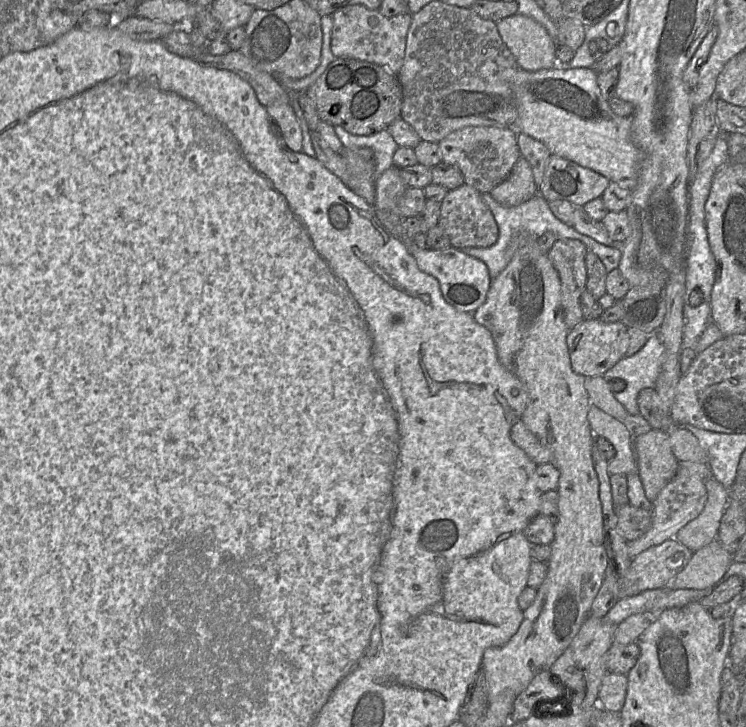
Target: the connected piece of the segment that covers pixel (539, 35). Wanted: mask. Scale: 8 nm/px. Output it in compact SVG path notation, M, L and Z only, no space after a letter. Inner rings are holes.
M515 14L498 20L496 27L521 68L538 71L560 65L555 52L556 39L533 18Z

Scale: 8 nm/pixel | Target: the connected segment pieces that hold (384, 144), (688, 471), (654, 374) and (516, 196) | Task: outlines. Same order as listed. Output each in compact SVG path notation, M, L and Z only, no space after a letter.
M333 126L336 136L345 148L357 149L367 147L374 152L375 172L374 181L378 180L381 174L393 166L393 155L399 145L393 139L388 130L382 130L369 136L354 135L347 132L341 126Z
M681 461L678 464L674 477L660 491L652 502L652 522L649 530L640 538L628 541L628 553L635 557L651 546L676 538L679 529L697 518L703 511L707 501L705 482L712 477L712 471L708 462Z
M655 332L638 352L617 362L602 377L607 382L622 379L627 382L629 389L637 392L654 388L661 371L664 351L664 345Z
M520 156L507 179L493 188L492 198L505 207L519 205L538 192L528 161Z

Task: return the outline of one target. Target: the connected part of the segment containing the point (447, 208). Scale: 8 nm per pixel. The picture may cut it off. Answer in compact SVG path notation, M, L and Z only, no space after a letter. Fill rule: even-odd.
M467 184L449 190L441 201L438 224L450 239L454 248L489 247L498 239L498 226L490 208L484 202L481 192Z

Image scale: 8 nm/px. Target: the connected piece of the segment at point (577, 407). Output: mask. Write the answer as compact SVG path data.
M536 239L520 242L507 266L492 281L485 302L473 313L476 322L492 334L501 364L517 376L529 396L521 422L552 452L552 463L559 470L557 492L558 515L554 519L555 537L547 561L547 574L537 588L536 596L526 610L523 621L507 644L490 647L484 651L484 672L488 697L512 692L517 697L542 671L549 671L554 662L565 652L590 616L592 604L602 586L609 560L604 542L603 514L599 498L599 480L594 468L592 448L594 434L587 418L591 406L585 389L586 377L575 373L571 366L566 337L567 327L561 310L561 282L548 253L543 252Z

